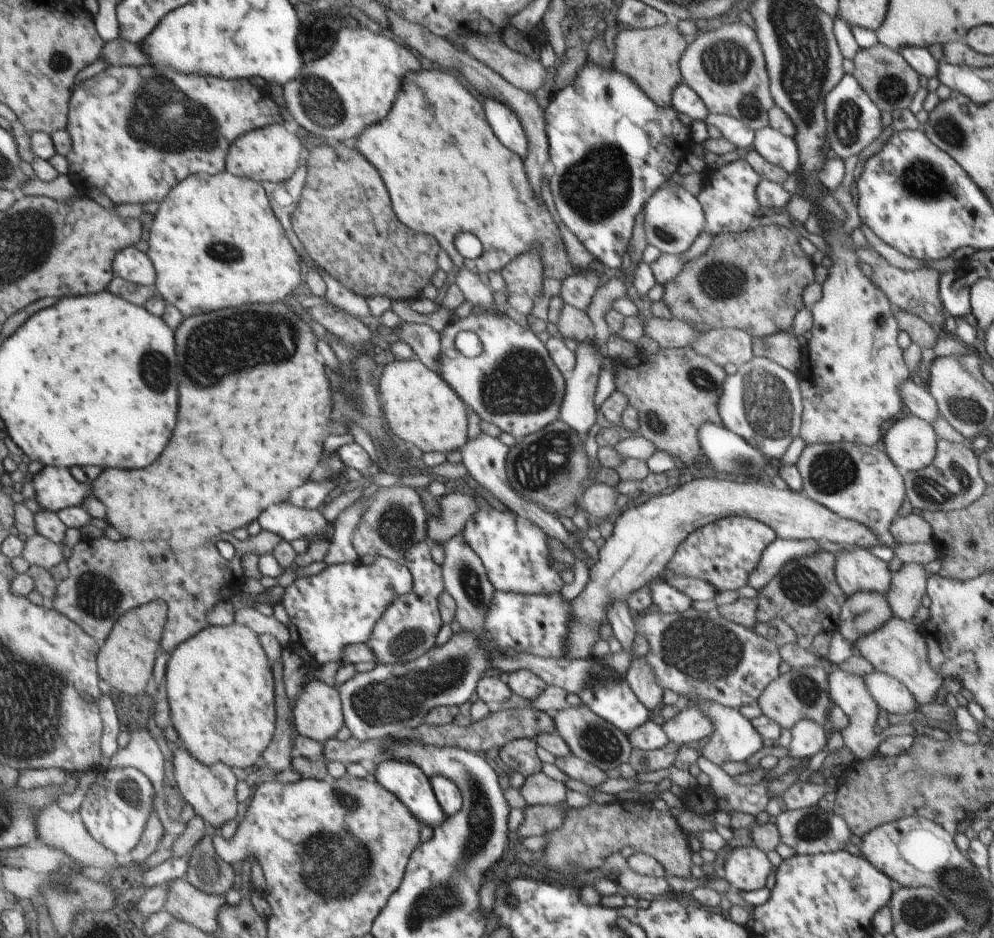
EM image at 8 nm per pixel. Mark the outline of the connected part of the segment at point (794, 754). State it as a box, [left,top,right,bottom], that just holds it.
[781,718,827,760]

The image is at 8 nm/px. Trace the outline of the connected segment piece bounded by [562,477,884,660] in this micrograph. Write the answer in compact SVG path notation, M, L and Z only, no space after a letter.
M698 477L680 485L672 493L665 491L644 497L617 518L612 535L605 539L598 560L590 567L588 584L570 601L574 622L568 628L568 652L562 658L582 660L592 656L592 648L600 638L600 626L608 622L608 606L612 606L612 602L627 602L629 594L658 581L672 555L689 534L715 520L734 515L762 521L783 539L828 541L861 549L884 546L868 526L838 516L808 498L804 492L775 488L763 478L736 482L735 478Z

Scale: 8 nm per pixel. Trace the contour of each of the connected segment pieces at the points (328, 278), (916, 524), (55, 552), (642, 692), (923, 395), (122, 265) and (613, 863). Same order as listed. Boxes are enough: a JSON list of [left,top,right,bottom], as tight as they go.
[[309,266,370,317],[890,515,935,544],[21,533,65,569],[626,656,663,711],[900,379,941,423],[114,247,158,286],[607,853,672,898]]

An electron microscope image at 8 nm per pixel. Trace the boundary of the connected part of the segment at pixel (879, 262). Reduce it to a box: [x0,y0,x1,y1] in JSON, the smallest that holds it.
[856,244,947,325]

